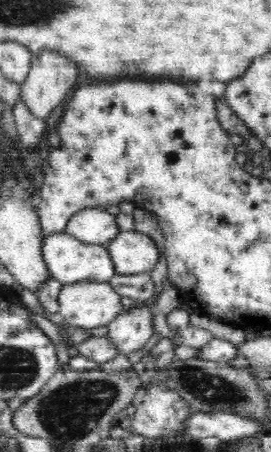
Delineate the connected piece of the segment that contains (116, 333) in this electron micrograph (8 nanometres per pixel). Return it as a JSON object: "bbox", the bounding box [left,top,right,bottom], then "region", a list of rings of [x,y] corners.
{"bbox":[107,306,154,355],"region":[[[148,306],[134,307],[107,323],[109,342],[120,355],[142,350],[152,337],[154,312]]]}

